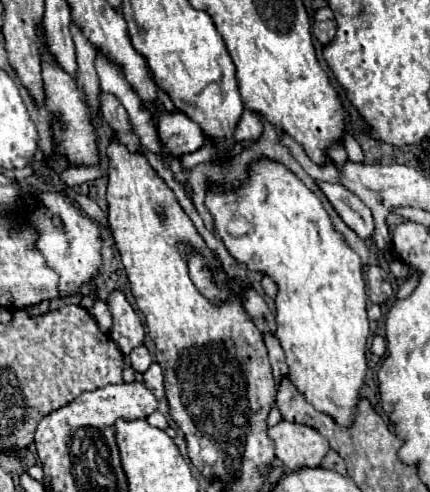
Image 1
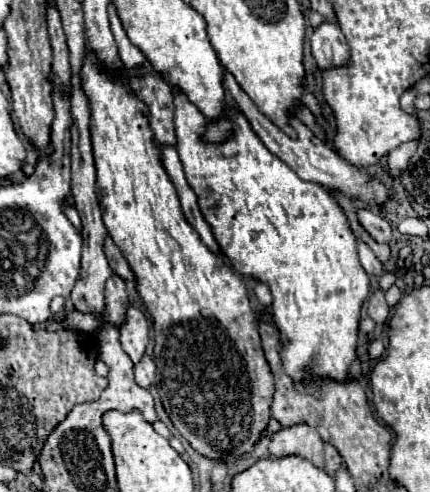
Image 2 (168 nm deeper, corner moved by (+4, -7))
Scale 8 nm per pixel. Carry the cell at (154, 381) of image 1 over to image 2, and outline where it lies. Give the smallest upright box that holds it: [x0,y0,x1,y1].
[135,355,155,387]

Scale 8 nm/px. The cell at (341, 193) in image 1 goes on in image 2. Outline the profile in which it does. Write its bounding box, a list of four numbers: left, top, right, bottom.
[359,209,391,243]

